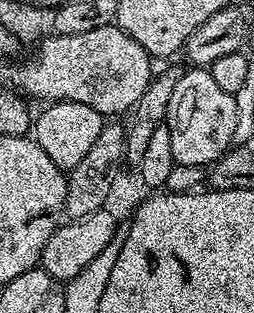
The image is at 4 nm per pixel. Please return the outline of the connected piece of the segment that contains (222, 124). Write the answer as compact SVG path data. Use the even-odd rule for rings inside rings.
M187 68L175 79L165 124L169 128L176 166L210 167L233 145L233 128L237 128L235 95L224 92L216 84L210 69Z

